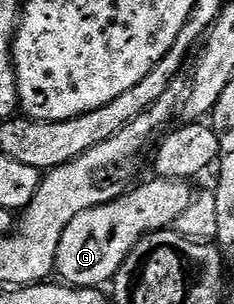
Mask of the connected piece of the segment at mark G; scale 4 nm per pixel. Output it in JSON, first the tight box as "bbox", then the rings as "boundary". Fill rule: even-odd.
{"bbox":[56,177,192,288],"boundary":[[[155,177],[154,182],[146,182],[134,191],[123,192],[113,202],[88,208],[88,212],[80,212],[68,228],[64,228],[64,236],[60,236],[60,248],[56,252],[56,274],[65,285],[75,288],[102,288],[113,279],[114,274],[124,264],[125,258],[136,248],[136,244],[145,234],[155,233],[173,227],[178,217],[190,207],[192,193],[185,181]]]}

